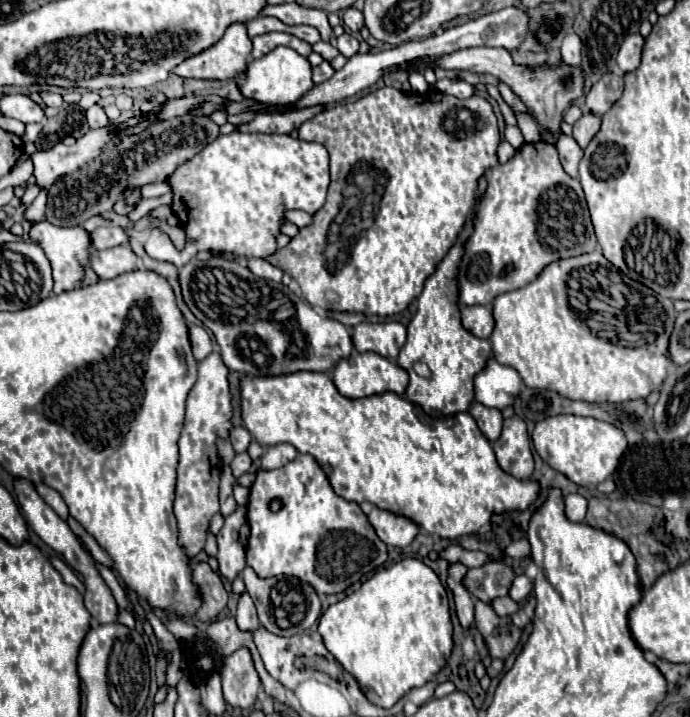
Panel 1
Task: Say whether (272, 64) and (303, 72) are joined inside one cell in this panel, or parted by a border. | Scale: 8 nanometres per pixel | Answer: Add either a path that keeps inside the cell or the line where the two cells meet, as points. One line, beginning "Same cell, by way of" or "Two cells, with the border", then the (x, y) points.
Same cell, by way of (283, 74)

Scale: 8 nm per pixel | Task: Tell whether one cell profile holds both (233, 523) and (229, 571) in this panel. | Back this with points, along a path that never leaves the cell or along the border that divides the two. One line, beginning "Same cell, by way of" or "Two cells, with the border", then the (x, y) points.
Same cell, by way of (226, 551), (233, 568)

